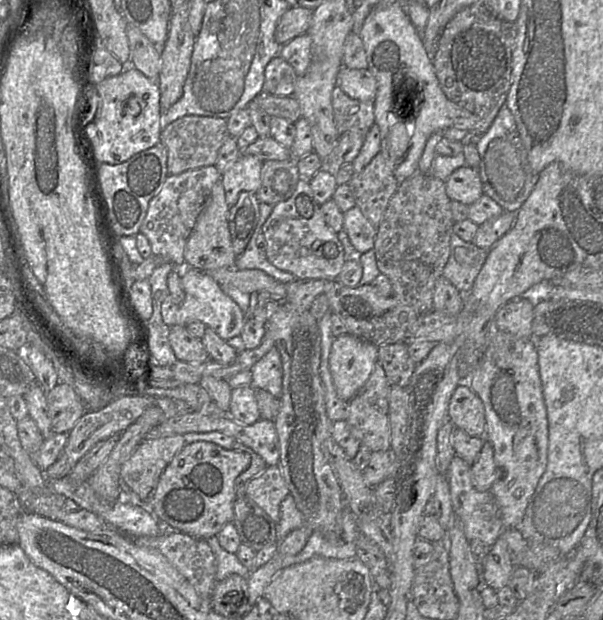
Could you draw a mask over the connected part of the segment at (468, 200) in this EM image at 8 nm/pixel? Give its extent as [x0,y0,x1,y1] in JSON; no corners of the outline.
[444,166,484,205]

